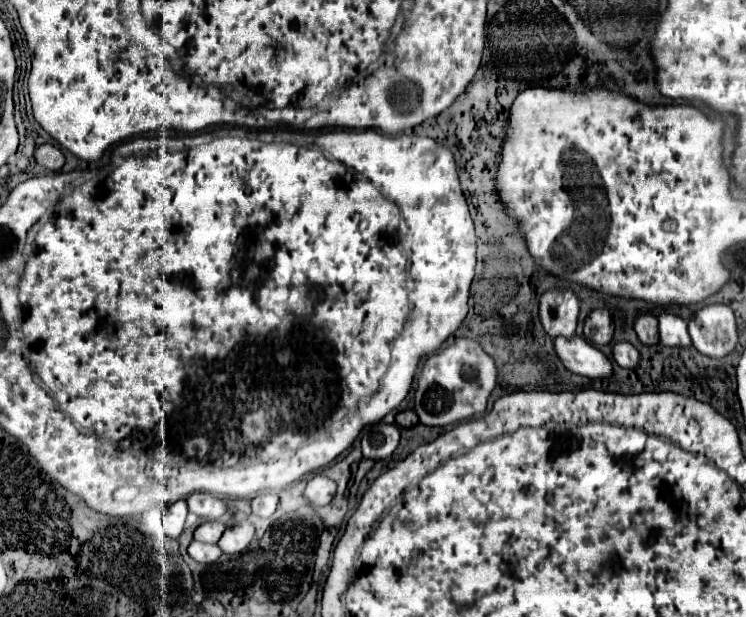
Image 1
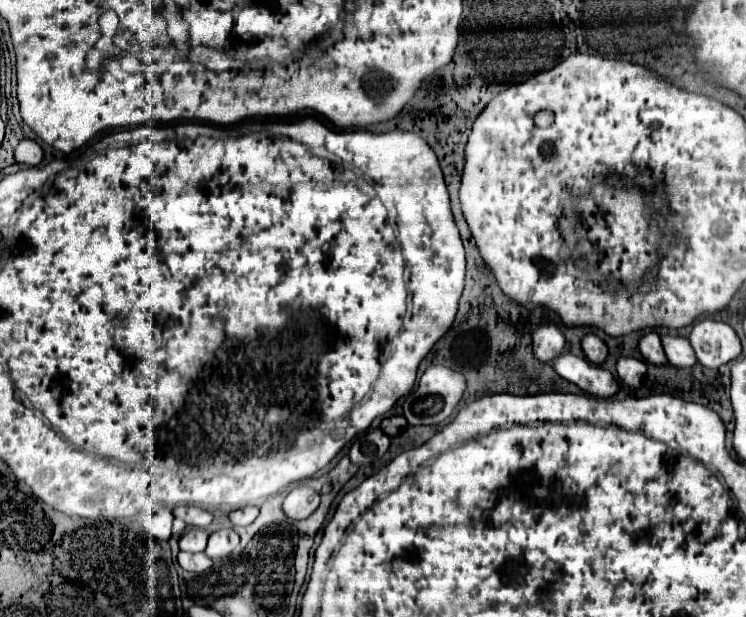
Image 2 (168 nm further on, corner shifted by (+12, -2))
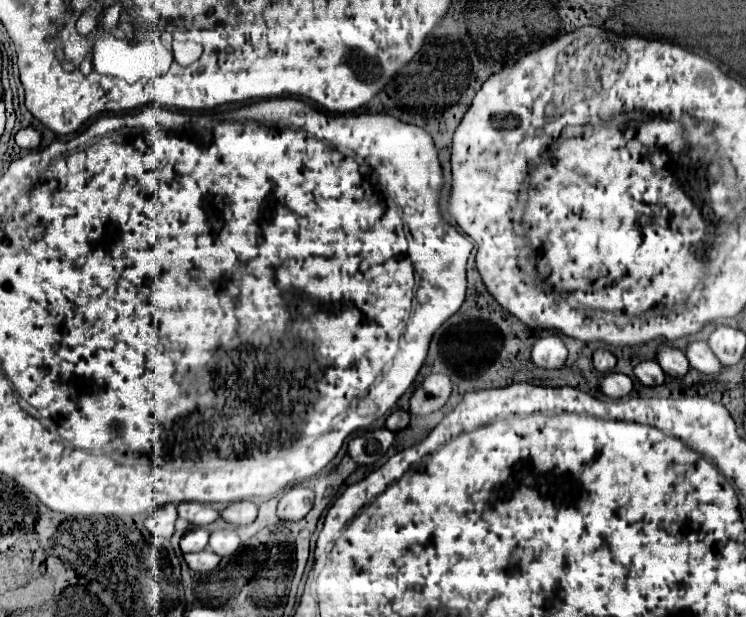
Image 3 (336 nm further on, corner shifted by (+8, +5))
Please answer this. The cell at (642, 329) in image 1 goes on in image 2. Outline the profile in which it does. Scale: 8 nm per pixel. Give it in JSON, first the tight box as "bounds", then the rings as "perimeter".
{"bounds":[640,333,668,367],"perimeter":[[[648,333],[640,339],[640,353],[642,357],[652,363],[652,365],[658,365],[658,367],[664,367],[668,365],[668,359],[666,359],[666,353],[664,353],[664,347],[662,347],[662,341],[656,333]]]}

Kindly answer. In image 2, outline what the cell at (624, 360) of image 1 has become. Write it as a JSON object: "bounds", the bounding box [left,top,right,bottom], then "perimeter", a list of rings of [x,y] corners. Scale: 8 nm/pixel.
{"bounds":[618,357,648,387],"perimeter":[[[624,357],[618,361],[618,377],[624,385],[628,387],[642,387],[644,385],[644,377],[646,377],[646,369],[648,365],[644,361],[632,359],[632,357]]]}

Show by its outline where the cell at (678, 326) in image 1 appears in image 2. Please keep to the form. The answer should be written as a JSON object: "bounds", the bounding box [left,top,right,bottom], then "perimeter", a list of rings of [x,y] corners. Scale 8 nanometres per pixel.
{"bounds":[662,335,698,369],"perimeter":[[[664,335],[662,345],[664,345],[664,351],[666,351],[666,357],[668,357],[670,365],[682,367],[682,369],[696,365],[698,359],[696,359],[694,349],[692,349],[688,339],[676,337],[676,335]]]}

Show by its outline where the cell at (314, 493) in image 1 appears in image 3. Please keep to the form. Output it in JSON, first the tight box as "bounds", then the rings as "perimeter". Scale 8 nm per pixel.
{"bounds":[278,484,314,520],"perimeter":[[[298,484],[282,496],[278,504],[278,514],[286,520],[300,520],[312,510],[312,504],[314,504],[314,492]]]}

